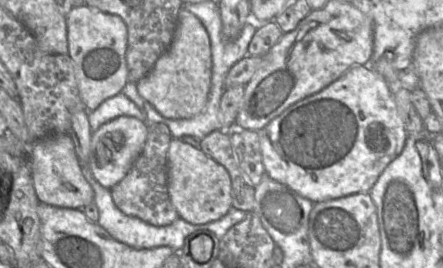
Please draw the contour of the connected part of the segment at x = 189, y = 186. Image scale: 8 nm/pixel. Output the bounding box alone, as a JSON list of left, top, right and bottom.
[168,138,232,224]

